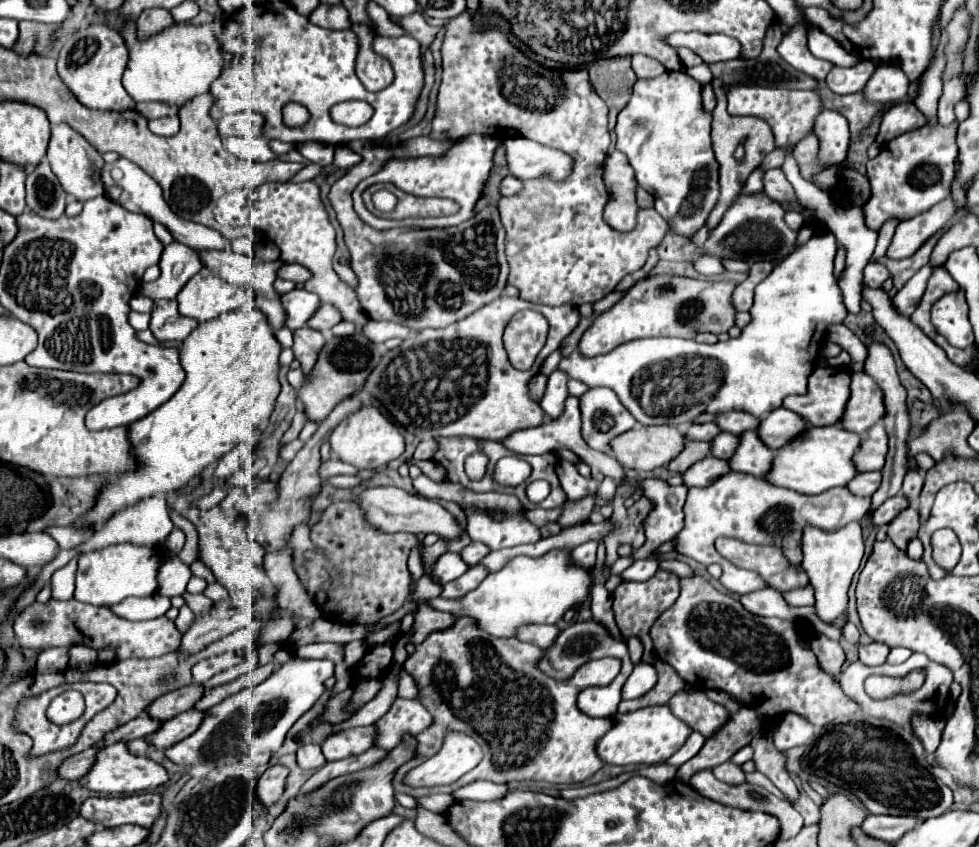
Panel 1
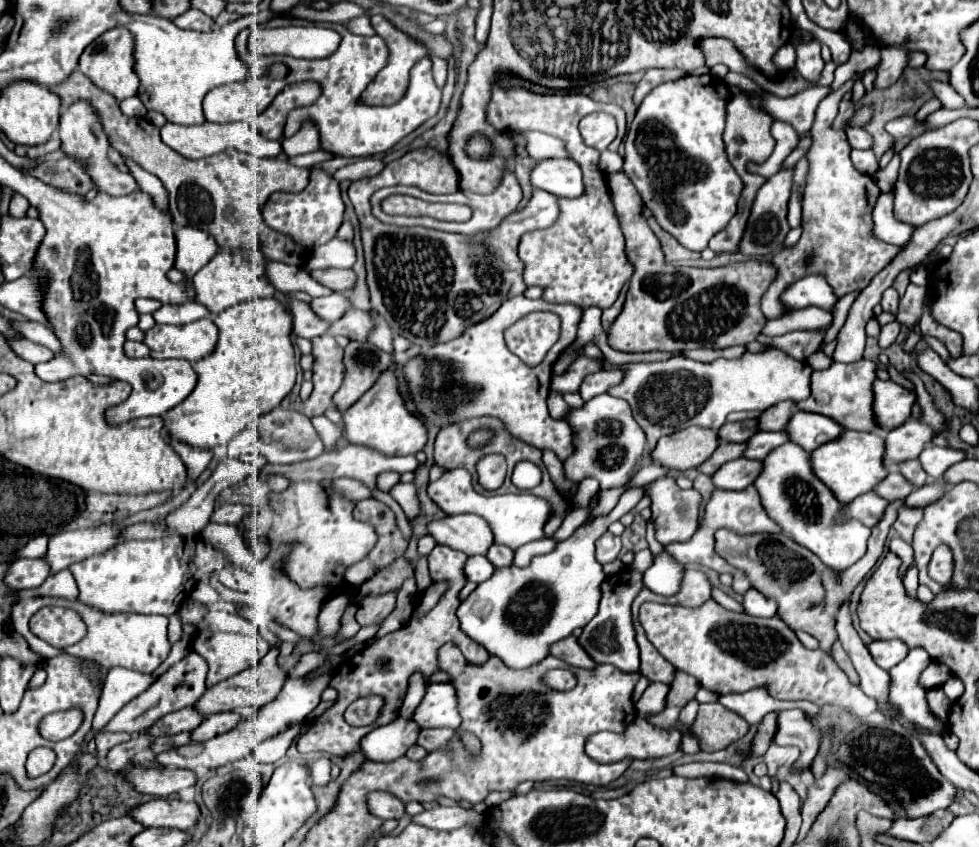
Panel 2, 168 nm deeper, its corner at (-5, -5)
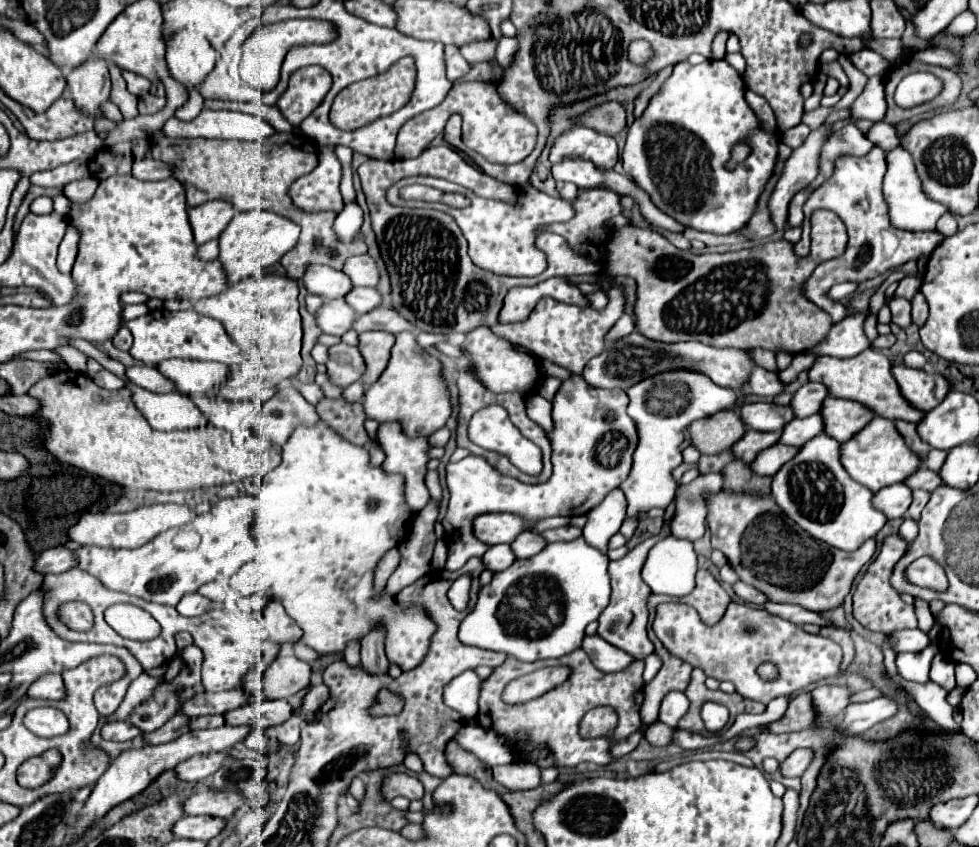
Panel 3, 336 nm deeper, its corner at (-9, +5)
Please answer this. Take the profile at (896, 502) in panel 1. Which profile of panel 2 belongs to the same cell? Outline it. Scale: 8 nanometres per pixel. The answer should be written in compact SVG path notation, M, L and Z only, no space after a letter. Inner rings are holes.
M938 482L936 484L926 484L926 486L914 490L908 496L908 500L904 500L904 506L906 508L908 506L912 506L912 508L924 508L924 506L932 504L934 500L938 500L942 494L944 494L944 486L942 484L938 484Z

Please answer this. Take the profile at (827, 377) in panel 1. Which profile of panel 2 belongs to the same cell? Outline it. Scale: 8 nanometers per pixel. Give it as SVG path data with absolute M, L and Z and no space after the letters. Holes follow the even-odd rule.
M862 358L852 364L834 362L828 370L812 372L812 394L810 398L802 400L796 406L798 410L804 410L804 412L808 410L808 412L828 416L846 430L870 432L876 428L874 416L872 416L872 382L876 378L874 370L876 370L876 364Z

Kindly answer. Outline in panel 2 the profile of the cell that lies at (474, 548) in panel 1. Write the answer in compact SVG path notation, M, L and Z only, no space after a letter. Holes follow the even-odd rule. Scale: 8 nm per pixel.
M492 544L492 548L488 548L488 560L496 566L496 568L502 568L502 566L510 566L512 564L512 556L514 552L506 546L500 546L500 544Z

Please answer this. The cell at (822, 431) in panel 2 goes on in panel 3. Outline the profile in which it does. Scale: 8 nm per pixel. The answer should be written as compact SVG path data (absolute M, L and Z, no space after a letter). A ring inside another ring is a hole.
M826 398L822 416L826 424L826 434L844 444L852 436L856 436L876 414L856 400Z

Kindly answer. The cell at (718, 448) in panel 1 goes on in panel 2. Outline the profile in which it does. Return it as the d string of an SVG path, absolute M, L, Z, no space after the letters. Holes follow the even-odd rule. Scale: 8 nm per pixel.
M756 432L752 440L748 440L748 448L744 450L744 456L750 460L762 460L772 448L788 442L786 432Z

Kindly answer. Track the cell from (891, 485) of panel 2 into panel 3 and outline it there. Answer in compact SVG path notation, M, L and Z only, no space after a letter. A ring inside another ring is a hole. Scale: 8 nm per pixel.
M922 468L922 470L918 470L914 476L910 476L904 484L906 484L906 486L910 486L912 490L922 488L922 490L934 492L936 488L944 486L944 480L940 478L940 474L936 474L936 472L932 472L932 470L928 470L928 468Z

